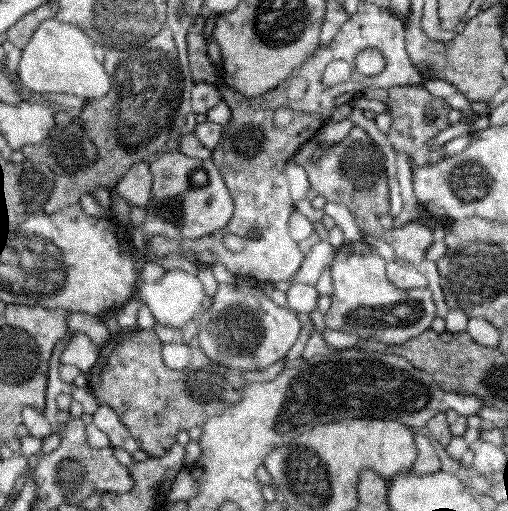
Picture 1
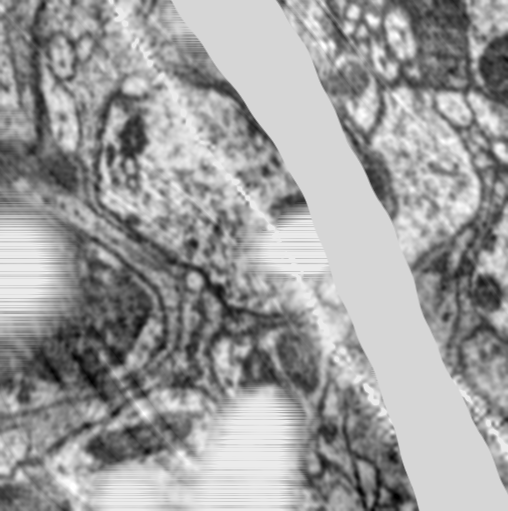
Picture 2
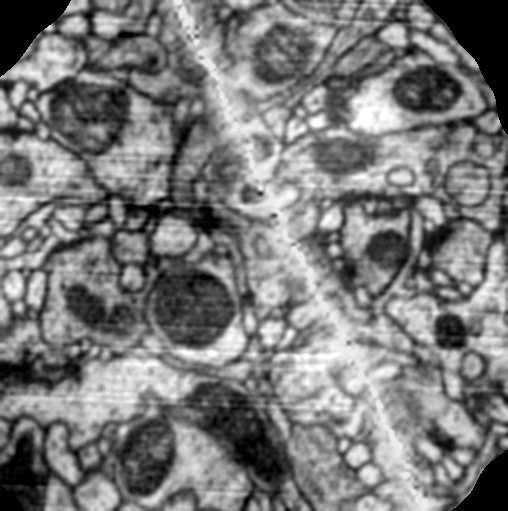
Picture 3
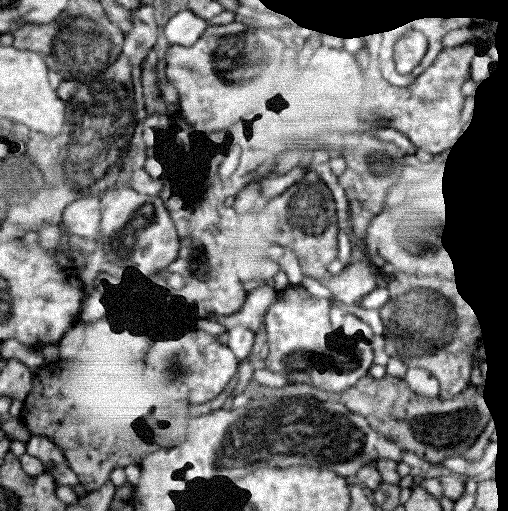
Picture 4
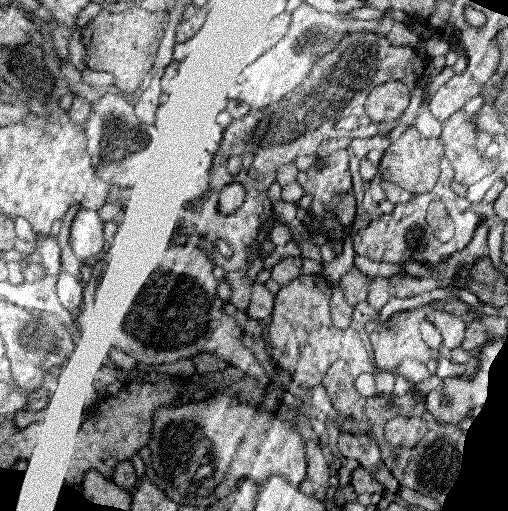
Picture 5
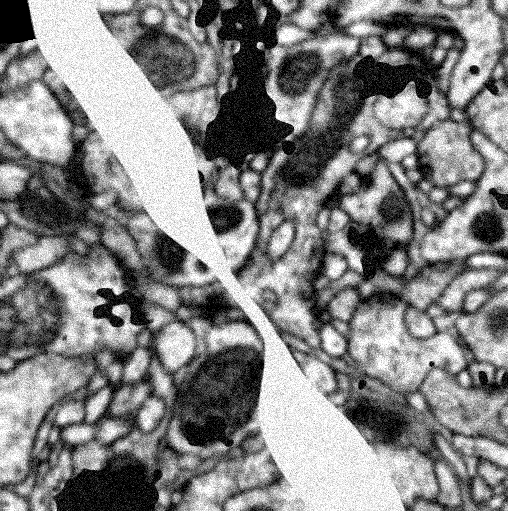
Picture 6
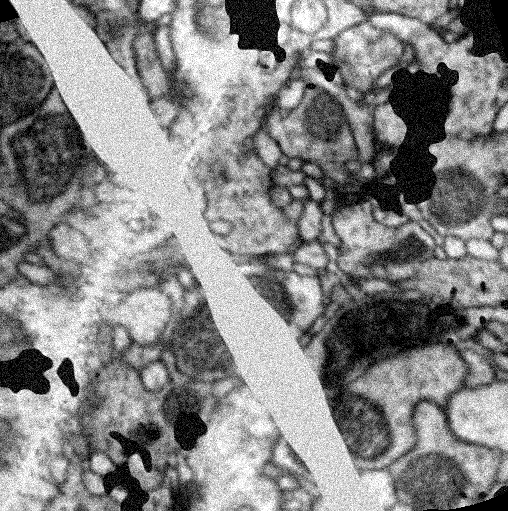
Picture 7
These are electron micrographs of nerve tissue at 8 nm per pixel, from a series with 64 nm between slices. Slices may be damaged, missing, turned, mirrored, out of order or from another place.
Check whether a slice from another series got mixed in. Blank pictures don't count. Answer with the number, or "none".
2

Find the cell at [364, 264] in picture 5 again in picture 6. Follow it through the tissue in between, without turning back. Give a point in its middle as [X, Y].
[487, 259]

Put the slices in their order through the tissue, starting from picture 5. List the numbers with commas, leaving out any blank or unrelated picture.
5, 6, 3, 7, 1, 4

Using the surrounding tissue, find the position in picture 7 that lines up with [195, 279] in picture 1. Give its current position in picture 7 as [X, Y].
[165, 293]

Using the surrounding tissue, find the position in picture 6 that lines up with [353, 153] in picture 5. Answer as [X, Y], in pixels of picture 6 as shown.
[389, 163]

